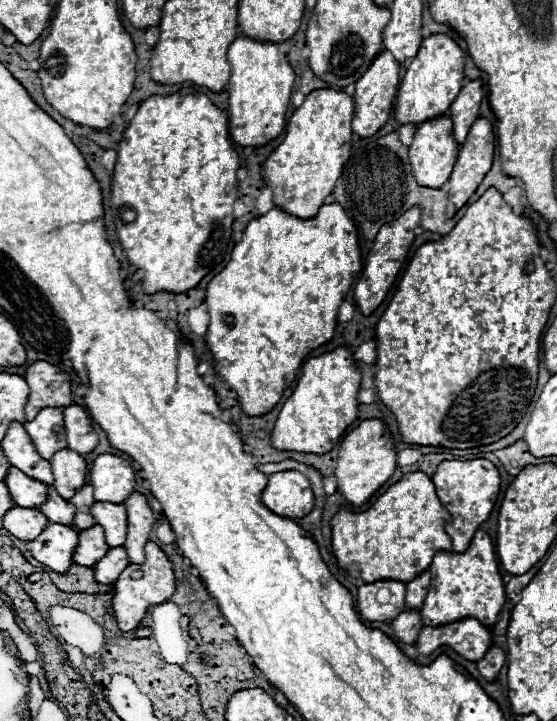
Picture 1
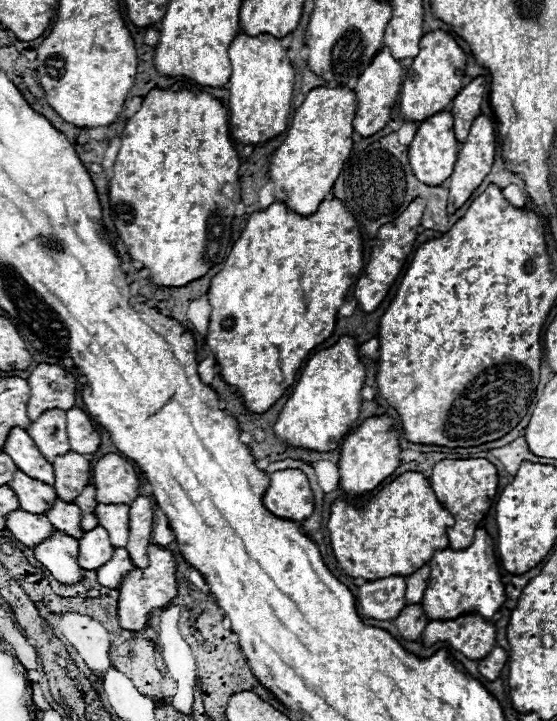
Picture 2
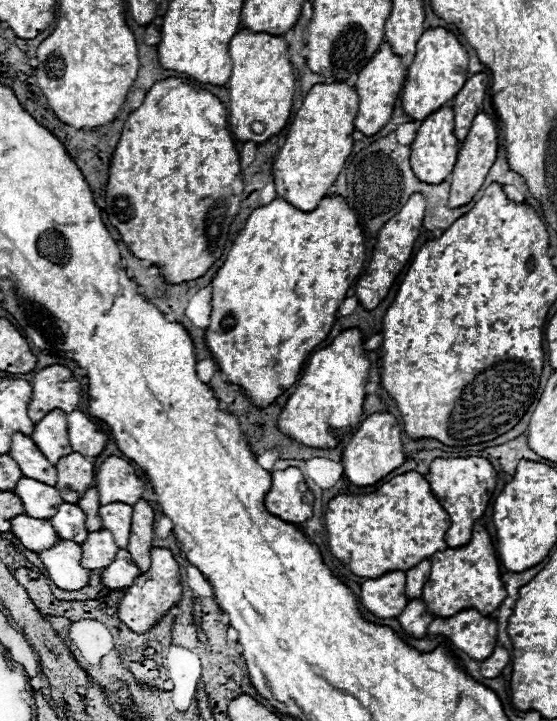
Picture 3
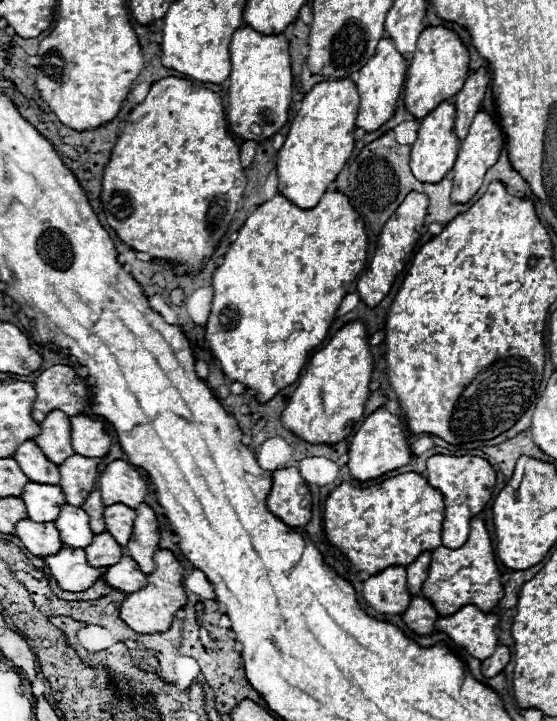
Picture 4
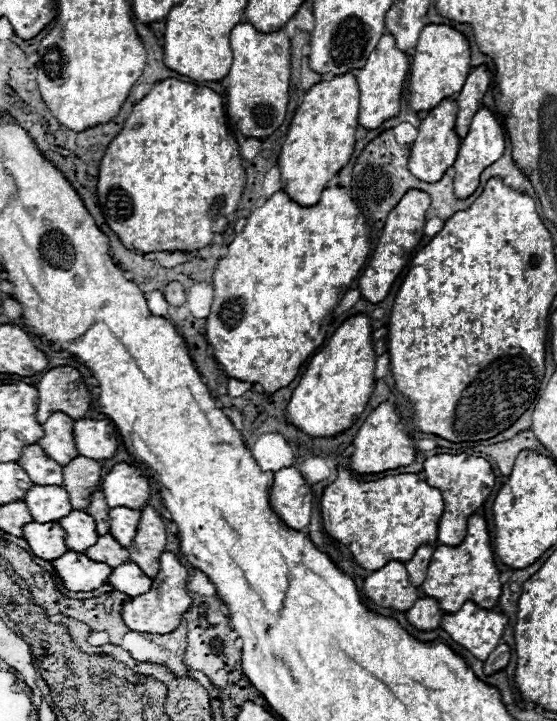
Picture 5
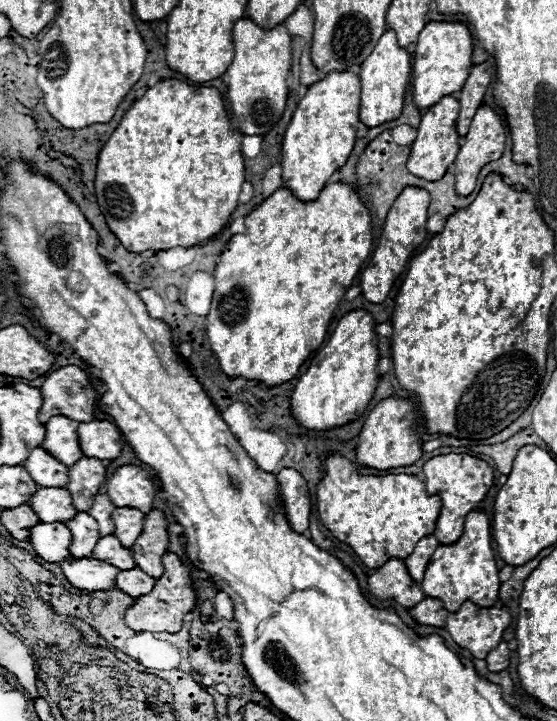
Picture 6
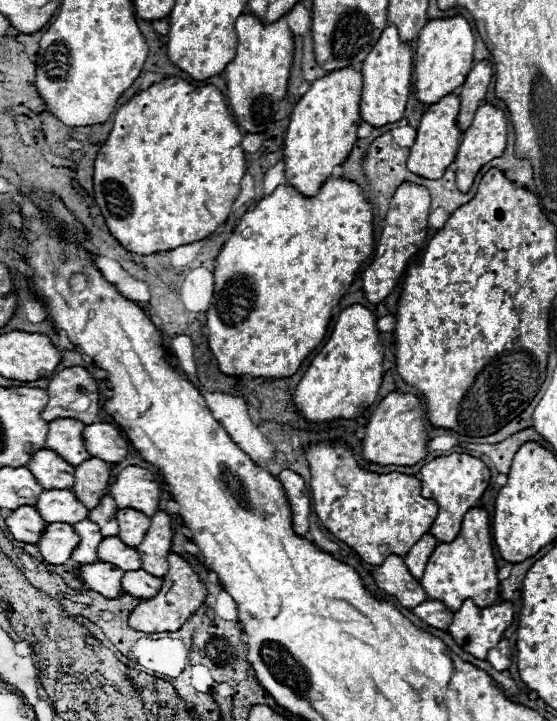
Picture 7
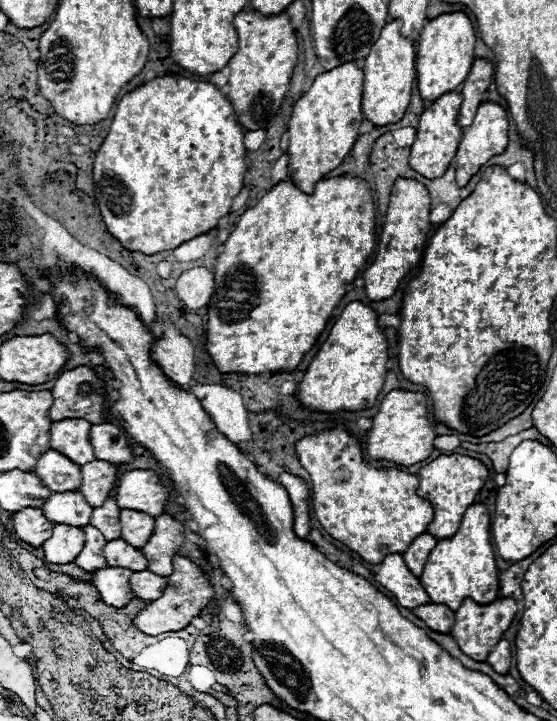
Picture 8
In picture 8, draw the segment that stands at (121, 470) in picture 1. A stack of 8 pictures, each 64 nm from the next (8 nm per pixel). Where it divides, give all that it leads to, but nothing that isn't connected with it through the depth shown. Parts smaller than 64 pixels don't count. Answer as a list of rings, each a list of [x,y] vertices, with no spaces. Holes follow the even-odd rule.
[[[128,470],[120,476],[114,498],[120,508],[140,510],[150,516],[164,514],[168,488],[164,488],[152,470]]]

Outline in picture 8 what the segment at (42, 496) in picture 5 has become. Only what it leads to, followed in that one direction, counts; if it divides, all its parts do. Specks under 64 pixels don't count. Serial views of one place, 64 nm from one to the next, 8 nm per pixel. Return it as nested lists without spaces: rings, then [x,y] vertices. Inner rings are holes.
[[[52,492],[42,506],[42,514],[56,524],[68,524],[68,526],[84,526],[90,522],[92,506],[80,496],[80,492]]]

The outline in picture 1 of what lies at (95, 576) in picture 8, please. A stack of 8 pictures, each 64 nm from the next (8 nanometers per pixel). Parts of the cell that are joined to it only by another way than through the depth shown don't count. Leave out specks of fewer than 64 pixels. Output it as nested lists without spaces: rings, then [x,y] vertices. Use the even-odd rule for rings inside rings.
[[[48,522],[42,534],[30,542],[30,552],[44,566],[64,574],[72,564],[72,552],[76,544],[78,544],[78,532],[74,528]]]

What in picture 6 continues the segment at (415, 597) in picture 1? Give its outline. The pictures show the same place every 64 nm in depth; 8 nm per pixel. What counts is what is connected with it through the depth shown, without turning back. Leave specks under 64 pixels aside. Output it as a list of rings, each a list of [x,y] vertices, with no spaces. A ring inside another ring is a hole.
[[[426,536],[426,538],[422,538],[418,544],[416,544],[416,548],[414,548],[414,552],[404,560],[404,564],[406,564],[406,568],[408,568],[408,574],[412,576],[412,580],[414,582],[422,582],[424,580],[424,572],[426,572],[426,566],[428,566],[428,562],[430,562],[430,558],[432,558],[432,554],[434,554],[434,550],[440,546],[440,542],[434,538],[434,536]]]

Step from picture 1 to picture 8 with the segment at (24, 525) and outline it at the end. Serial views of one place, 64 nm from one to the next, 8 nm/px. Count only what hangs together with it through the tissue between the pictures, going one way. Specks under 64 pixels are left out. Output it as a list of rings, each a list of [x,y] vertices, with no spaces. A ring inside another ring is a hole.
[[[56,524],[52,536],[42,544],[46,562],[52,564],[68,564],[72,562],[80,550],[84,548],[84,532],[74,526]]]

